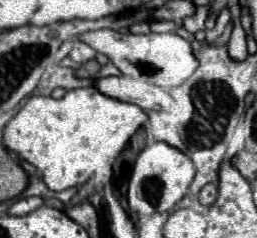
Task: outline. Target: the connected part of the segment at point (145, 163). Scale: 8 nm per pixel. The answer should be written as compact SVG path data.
M165 142L149 144L137 156L137 162L133 166L133 174L131 174L131 180L129 180L131 196L127 196L127 198L133 200L133 204L139 208L141 216L145 212L147 214L167 212L187 194L193 178L195 178L195 164L187 154L183 154L179 148L169 146Z

